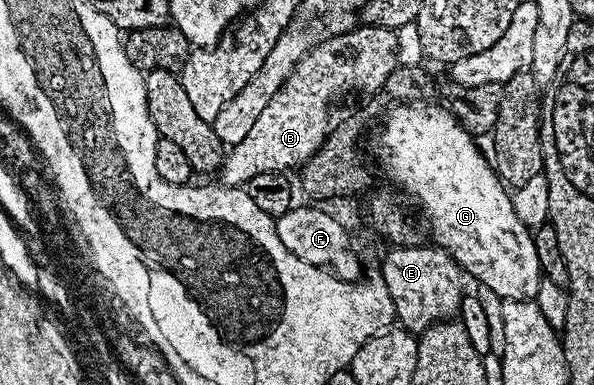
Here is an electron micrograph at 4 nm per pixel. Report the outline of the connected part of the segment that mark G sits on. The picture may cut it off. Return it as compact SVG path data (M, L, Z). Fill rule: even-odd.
M401 102L393 106L377 136L377 160L390 180L386 181L400 189L406 197L417 199L432 243L445 249L462 270L474 276L475 281L486 284L503 300L534 299L543 273L533 241L534 233L519 222L510 189L498 176L490 157L485 157L477 149L478 141L458 123L448 107L429 104L424 108L423 105L421 102Z

